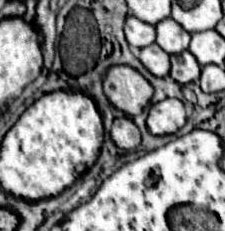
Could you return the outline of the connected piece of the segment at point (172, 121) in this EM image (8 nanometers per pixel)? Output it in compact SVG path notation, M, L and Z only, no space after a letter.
M164 99L150 107L146 125L152 135L174 135L186 123L186 107L180 99Z

